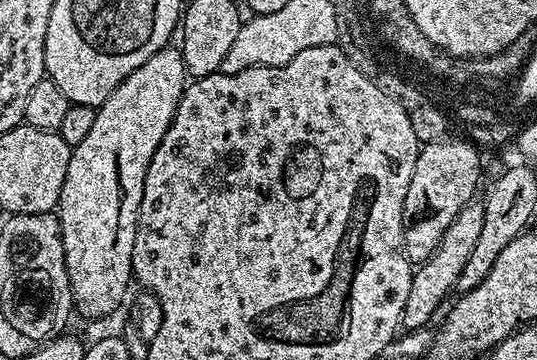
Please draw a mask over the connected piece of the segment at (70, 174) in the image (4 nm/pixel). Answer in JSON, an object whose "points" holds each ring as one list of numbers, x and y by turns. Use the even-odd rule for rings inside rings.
{"points":[[166,47,155,51,143,67,135,67,123,83,97,109,95,124,83,138,83,143,72,146,73,154,67,163,67,179,63,179,59,216,63,251,67,263,67,275,73,292,76,312,85,317,105,317,125,297,131,286,133,264,131,255,135,247,137,212,143,199,143,183,147,179,147,167,171,127,171,119,177,110,179,99,187,84,185,64,180,48]]}

